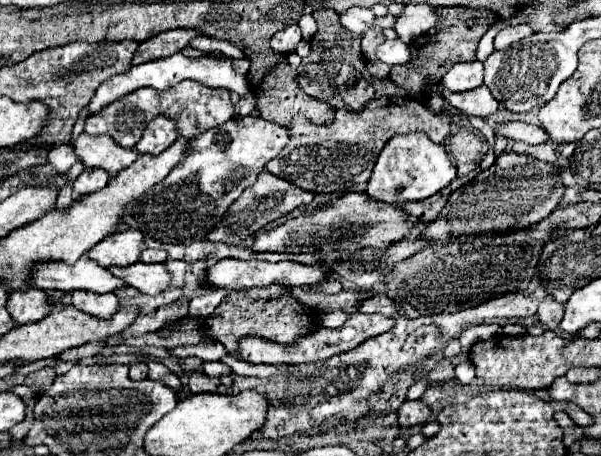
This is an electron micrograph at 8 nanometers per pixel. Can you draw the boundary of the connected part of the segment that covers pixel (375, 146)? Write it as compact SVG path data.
M389 96L371 100L361 110L341 108L335 112L335 122L329 126L317 126L303 118L295 118L289 130L291 142L283 148L283 180L289 180L303 190L321 194L349 190L355 184L367 182L377 156L389 138L423 130L433 138L433 142L443 142L451 124L445 114L425 110L425 106L415 98Z

